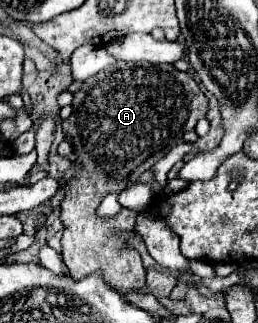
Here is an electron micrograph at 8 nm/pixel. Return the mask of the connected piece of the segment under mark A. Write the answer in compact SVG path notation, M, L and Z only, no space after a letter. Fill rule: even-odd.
M117 63L93 77L87 79L85 87L75 93L73 99L73 113L69 119L63 121L63 131L67 137L71 137L77 153L77 161L67 171L65 179L65 199L61 203L61 219L65 225L65 233L61 239L61 257L63 263L69 269L69 275L75 281L81 281L83 277L95 273L101 269L103 281L115 289L121 295L127 295L131 291L141 291L145 285L145 267L141 263L141 257L135 249L131 249L127 243L123 243L123 231L131 231L135 227L135 211L121 209L121 213L113 219L99 219L95 215L97 205L101 199L111 193L125 187L127 175L145 161L151 153L161 151L173 143L179 143L185 131L193 131L197 121L205 117L207 113L207 97L199 89L199 85L193 81L189 73L177 71L173 65L153 65L153 63ZM111 229L115 229L115 235L109 235Z

